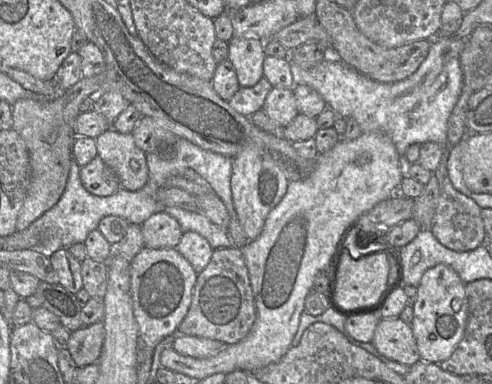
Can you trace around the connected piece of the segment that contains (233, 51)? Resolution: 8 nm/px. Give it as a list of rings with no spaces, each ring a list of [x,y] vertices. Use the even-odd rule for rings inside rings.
[[[255,36],[233,37],[228,60],[233,64],[240,87],[252,87],[263,76],[265,42]]]

